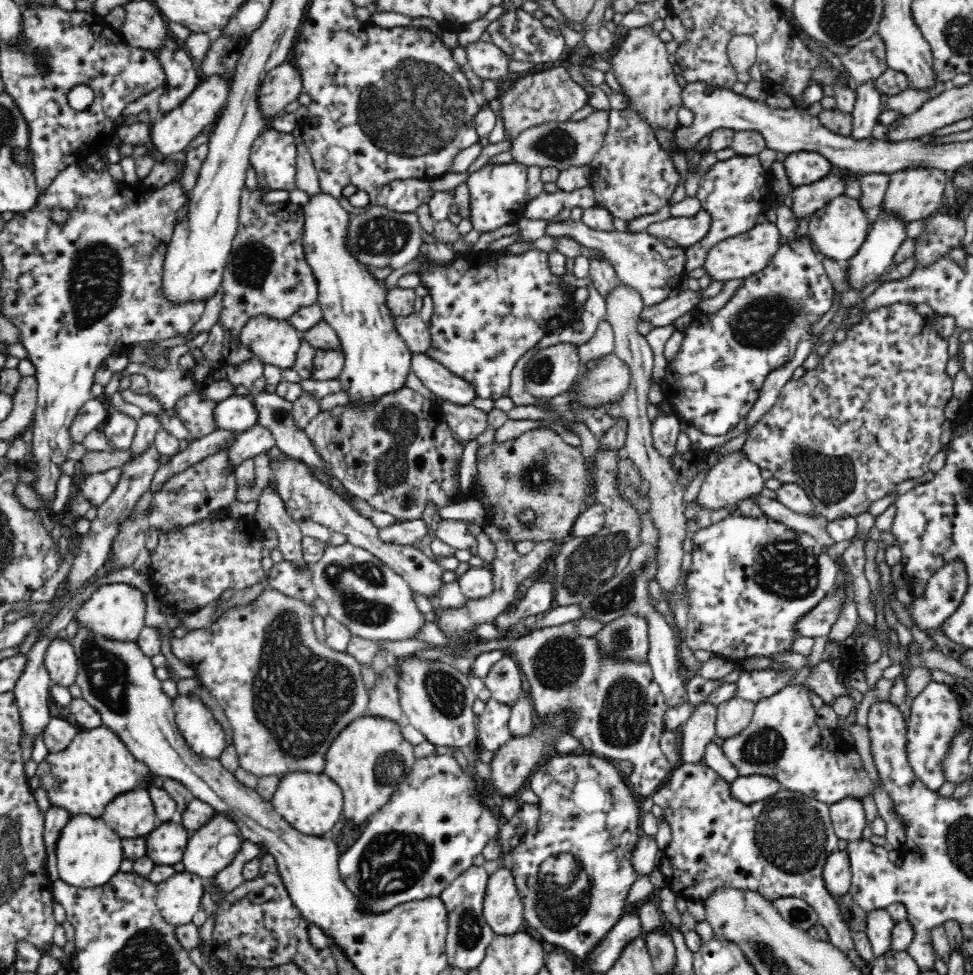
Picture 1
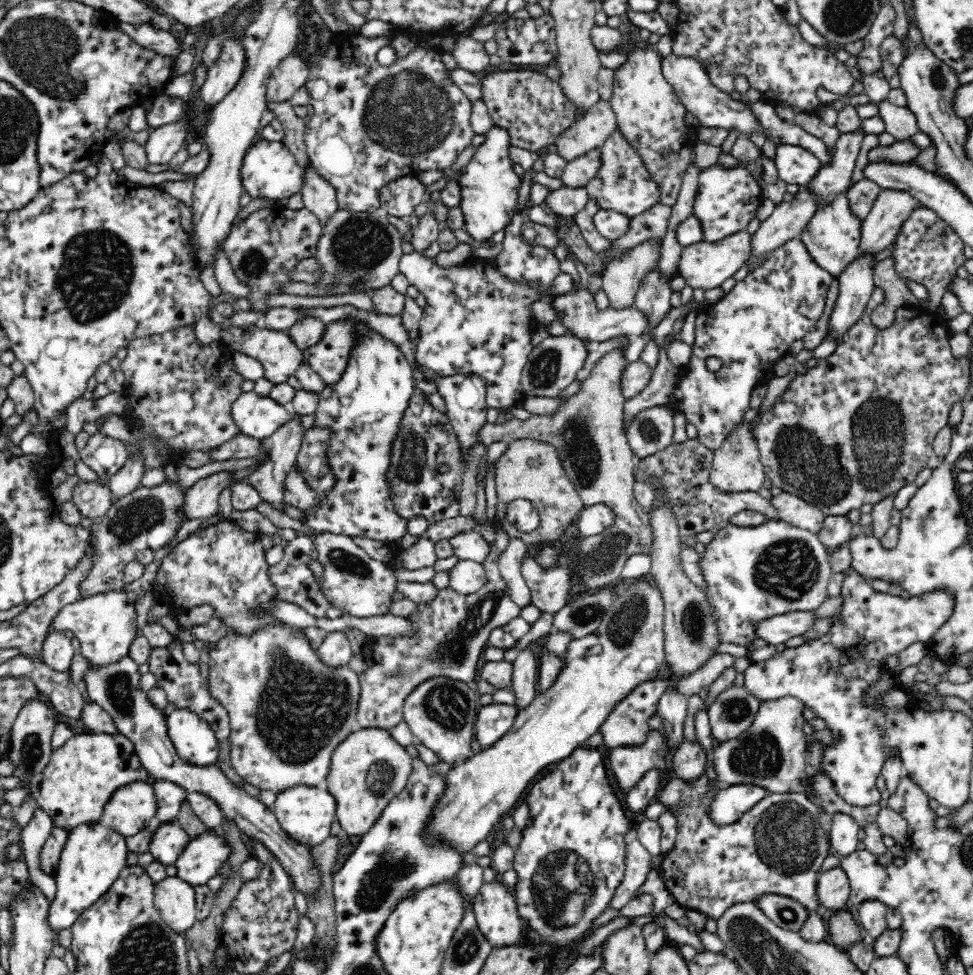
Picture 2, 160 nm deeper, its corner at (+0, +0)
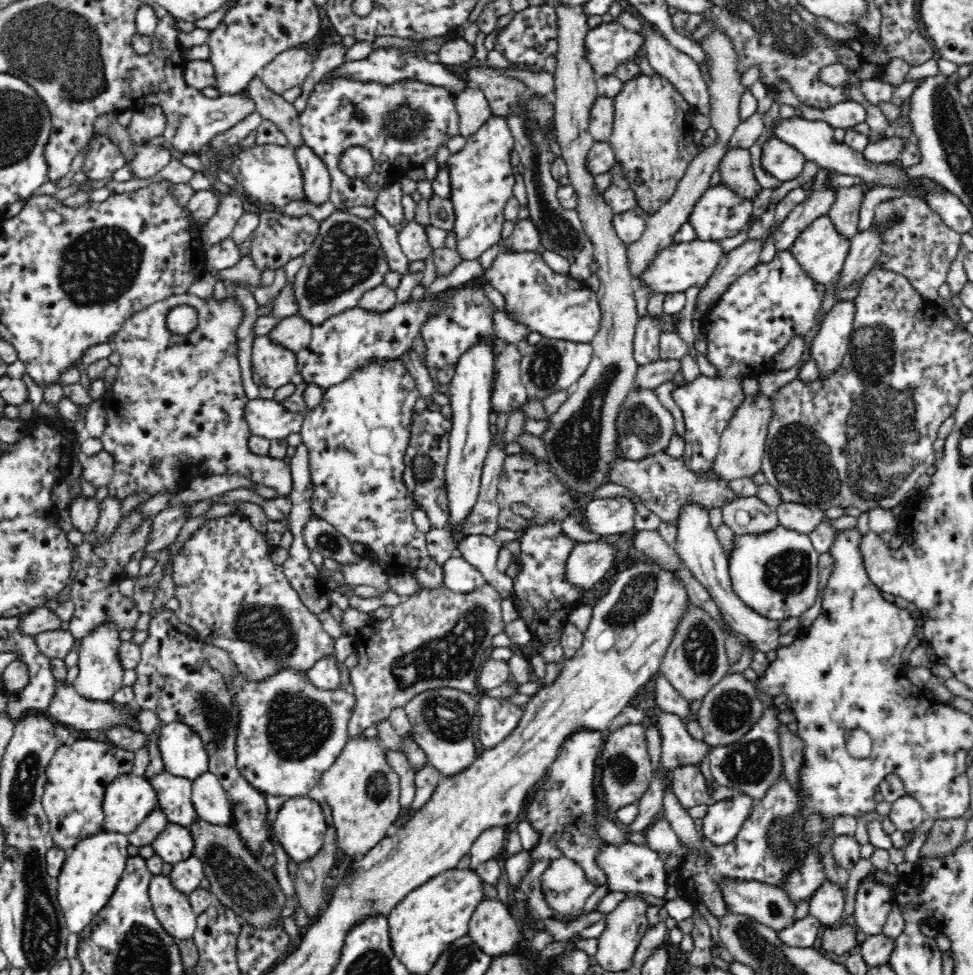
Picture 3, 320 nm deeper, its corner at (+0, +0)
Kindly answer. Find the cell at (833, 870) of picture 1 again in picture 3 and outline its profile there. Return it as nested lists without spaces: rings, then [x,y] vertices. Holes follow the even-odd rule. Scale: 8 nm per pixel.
[[[826,879],[811,896],[809,914],[816,917],[826,928],[835,927],[844,919],[844,904],[846,900],[840,886]]]

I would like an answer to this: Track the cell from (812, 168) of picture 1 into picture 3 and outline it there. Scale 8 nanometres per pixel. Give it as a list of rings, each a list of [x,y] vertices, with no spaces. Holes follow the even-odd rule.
[[[774,136],[762,144],[762,169],[782,183],[800,176],[804,161],[804,155],[799,150]]]

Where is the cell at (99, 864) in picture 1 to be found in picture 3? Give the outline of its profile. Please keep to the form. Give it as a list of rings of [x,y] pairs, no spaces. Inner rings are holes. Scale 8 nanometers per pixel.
[[[106,830],[82,839],[67,853],[57,876],[57,897],[71,932],[80,934],[84,927],[108,904],[124,872],[129,852],[127,835]]]

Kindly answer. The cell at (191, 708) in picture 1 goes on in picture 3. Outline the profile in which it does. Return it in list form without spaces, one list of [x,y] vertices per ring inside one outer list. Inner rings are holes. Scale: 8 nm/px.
[[[182,722],[162,725],[157,748],[168,773],[193,781],[208,770],[208,756],[199,734]]]

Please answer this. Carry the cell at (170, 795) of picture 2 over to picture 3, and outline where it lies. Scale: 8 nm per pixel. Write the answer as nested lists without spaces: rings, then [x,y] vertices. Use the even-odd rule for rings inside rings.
[[[165,770],[150,783],[157,792],[157,802],[164,809],[169,823],[189,828],[200,820],[191,801],[191,780],[174,776]]]

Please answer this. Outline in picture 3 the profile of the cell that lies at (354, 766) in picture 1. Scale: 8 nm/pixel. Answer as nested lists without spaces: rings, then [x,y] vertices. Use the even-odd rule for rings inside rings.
[[[359,736],[354,738],[354,740],[349,740],[332,766],[322,773],[318,784],[328,806],[332,809],[333,826],[337,834],[336,847],[340,848],[344,855],[352,861],[363,857],[378,842],[388,836],[402,812],[398,801],[400,781],[396,772],[386,762],[386,754],[384,754],[383,747],[384,745],[378,737],[366,740],[366,738]]]

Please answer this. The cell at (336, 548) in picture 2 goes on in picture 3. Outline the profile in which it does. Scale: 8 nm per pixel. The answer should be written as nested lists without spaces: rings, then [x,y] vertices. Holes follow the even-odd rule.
[[[313,512],[302,528],[302,537],[310,550],[320,552],[324,558],[334,558],[340,564],[356,564],[358,560],[352,553],[353,544],[342,536],[327,520]]]

